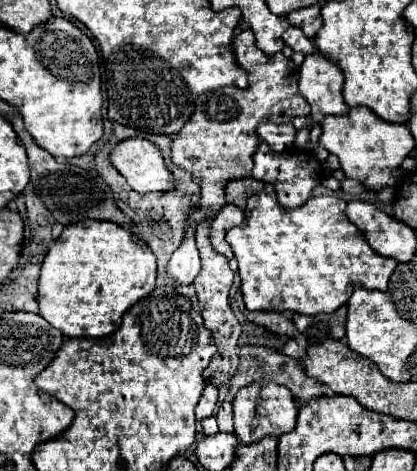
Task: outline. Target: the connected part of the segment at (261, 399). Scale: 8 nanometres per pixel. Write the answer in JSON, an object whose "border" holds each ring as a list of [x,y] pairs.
{"border":[[[252,382],[242,388],[234,398],[234,432],[242,444],[260,442],[264,436],[282,436],[296,426],[298,408],[294,404],[294,396],[290,390],[282,388],[274,382]]]}

